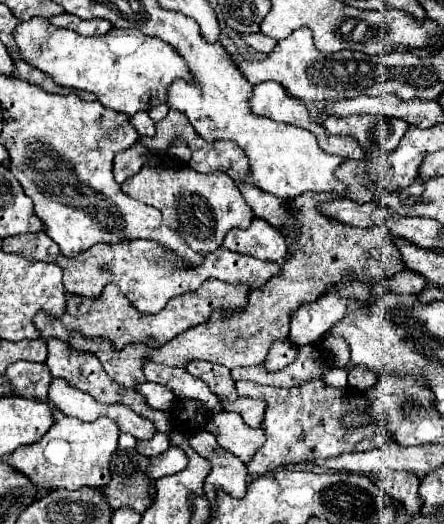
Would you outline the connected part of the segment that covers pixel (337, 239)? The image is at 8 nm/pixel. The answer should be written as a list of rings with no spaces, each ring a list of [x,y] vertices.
[[[303,193],[297,199],[289,201],[287,211],[293,217],[293,231],[291,231],[291,255],[285,263],[283,263],[283,273],[275,279],[271,279],[265,289],[251,289],[247,293],[247,307],[243,307],[243,311],[213,311],[213,315],[207,319],[207,323],[201,323],[199,327],[187,329],[185,333],[177,335],[175,339],[171,339],[169,343],[165,343],[159,349],[153,347],[145,347],[143,343],[131,343],[123,349],[115,349],[109,341],[105,339],[87,339],[81,333],[71,333],[69,335],[69,345],[73,349],[79,349],[83,353],[93,353],[103,369],[107,371],[107,375],[123,385],[123,387],[135,387],[139,383],[145,383],[145,375],[143,375],[143,365],[147,361],[153,363],[163,363],[169,367],[187,367],[189,361],[199,359],[199,361],[211,361],[211,363],[219,363],[225,365],[227,369],[233,367],[245,367],[251,365],[259,365],[263,363],[263,359],[267,357],[267,351],[271,349],[271,343],[275,343],[275,339],[289,339],[289,315],[303,303],[309,303],[313,299],[317,299],[323,291],[323,287],[331,287],[335,283],[341,281],[341,277],[347,271],[353,271],[353,275],[361,281],[371,281],[377,283],[383,277],[391,277],[399,271],[403,271],[403,261],[399,255],[399,249],[391,243],[391,235],[387,231],[387,227],[383,225],[373,225],[373,227],[353,227],[353,225],[343,225],[335,219],[327,219],[321,211],[319,211],[319,203],[327,203],[327,199],[343,199],[343,195],[311,195],[311,193]]]

